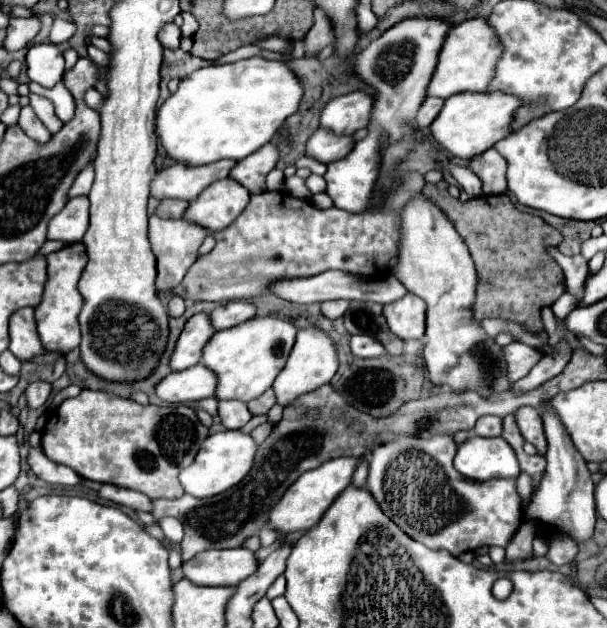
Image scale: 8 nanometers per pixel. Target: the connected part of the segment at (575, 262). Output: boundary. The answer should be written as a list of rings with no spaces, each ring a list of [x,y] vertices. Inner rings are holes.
[[[550,250],[550,254],[554,256],[554,260],[560,264],[560,268],[564,270],[566,276],[566,290],[578,294],[578,298],[582,300],[582,286],[584,286],[584,278],[588,274],[588,260],[584,256],[564,256],[560,250]]]

